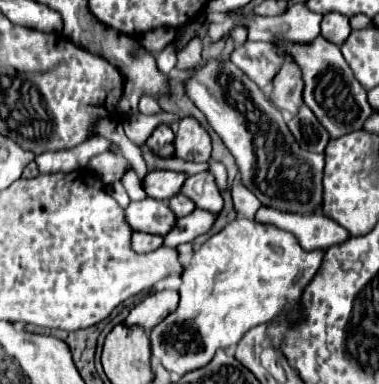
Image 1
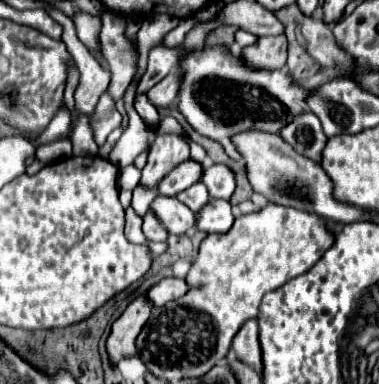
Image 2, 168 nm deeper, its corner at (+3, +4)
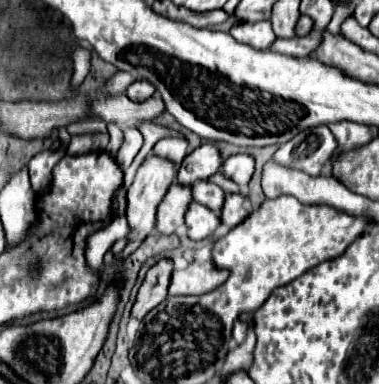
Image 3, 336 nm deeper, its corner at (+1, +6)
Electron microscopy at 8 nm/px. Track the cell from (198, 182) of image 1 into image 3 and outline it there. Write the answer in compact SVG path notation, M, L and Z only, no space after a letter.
M238 153L238 155L232 155L230 159L224 161L222 171L224 171L232 181L236 181L242 189L246 189L250 177L252 177L252 173L254 173L254 165L256 165L256 161L254 161L252 155L248 155L248 153Z

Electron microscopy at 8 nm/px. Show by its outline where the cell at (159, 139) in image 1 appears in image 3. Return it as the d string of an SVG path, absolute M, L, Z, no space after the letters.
M138 79L134 81L128 89L126 89L126 95L132 99L132 101L146 101L150 95L154 95L154 85L148 83L146 79Z

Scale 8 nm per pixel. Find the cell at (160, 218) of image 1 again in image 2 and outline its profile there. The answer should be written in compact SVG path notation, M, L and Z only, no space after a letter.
M156 197L150 203L150 211L158 217L168 233L186 233L196 221L196 215L174 197Z

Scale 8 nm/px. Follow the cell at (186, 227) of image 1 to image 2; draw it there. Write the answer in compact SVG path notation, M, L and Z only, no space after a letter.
M208 201L196 219L196 229L204 233L226 233L234 223L234 215L228 201Z

